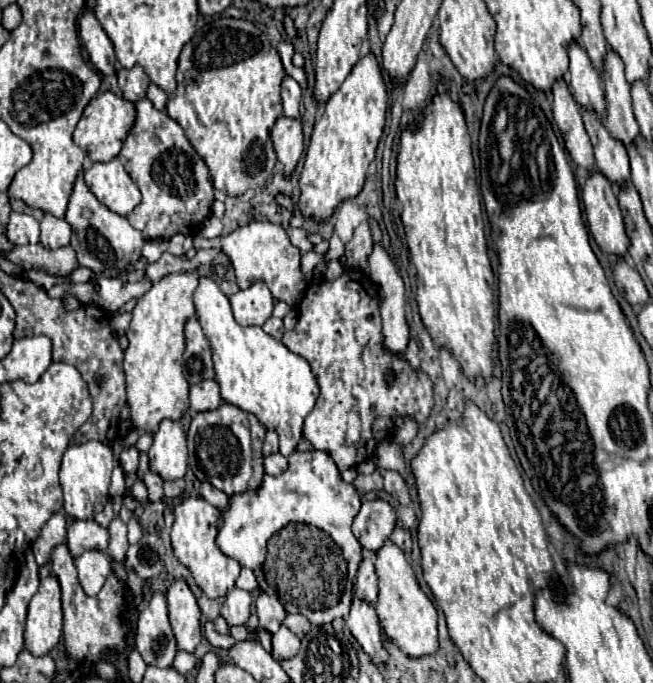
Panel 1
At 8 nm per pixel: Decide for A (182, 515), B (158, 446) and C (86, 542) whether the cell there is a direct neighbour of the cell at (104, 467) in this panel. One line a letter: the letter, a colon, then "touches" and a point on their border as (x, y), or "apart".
A: apart
B: apart
C: touches (82, 519)

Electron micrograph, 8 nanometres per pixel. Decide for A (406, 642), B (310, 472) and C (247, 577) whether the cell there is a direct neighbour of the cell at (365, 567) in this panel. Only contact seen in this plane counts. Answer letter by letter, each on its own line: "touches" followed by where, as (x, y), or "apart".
A: touches (377, 582)
B: touches (357, 569)
C: apart

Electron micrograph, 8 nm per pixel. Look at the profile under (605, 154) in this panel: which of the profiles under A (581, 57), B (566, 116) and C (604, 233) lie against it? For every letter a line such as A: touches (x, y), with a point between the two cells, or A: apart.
A: touches (593, 110)
B: touches (589, 138)
C: touches (606, 177)

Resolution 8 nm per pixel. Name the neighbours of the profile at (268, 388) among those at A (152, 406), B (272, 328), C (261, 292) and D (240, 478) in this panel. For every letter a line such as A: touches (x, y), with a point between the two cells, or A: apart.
A: touches (193, 293)
B: touches (269, 334)
C: touches (236, 320)
D: touches (235, 405)

